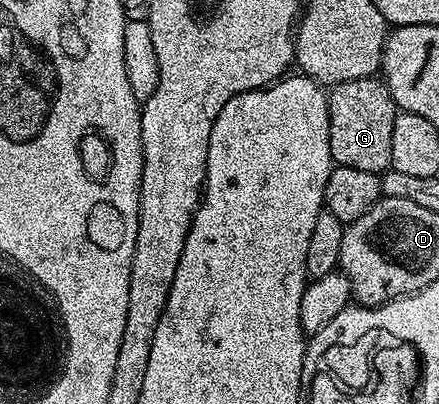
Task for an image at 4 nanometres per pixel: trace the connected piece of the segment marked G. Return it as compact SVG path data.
M377 76L365 77L364 79L348 79L346 83L340 83L329 90L328 100L328 135L330 136L330 160L334 165L343 165L344 167L356 167L356 171L368 171L369 173L383 174L390 169L390 160L392 159L392 127L394 120L398 118L399 110L394 104L392 95L388 91L385 80Z

